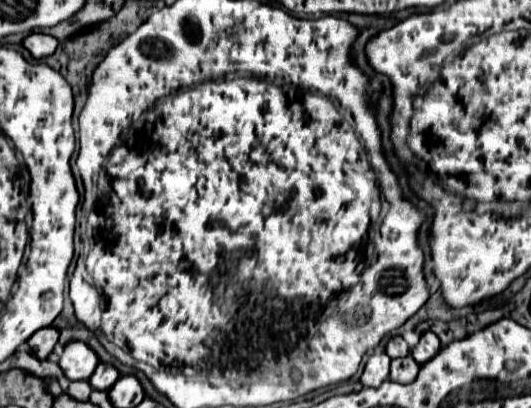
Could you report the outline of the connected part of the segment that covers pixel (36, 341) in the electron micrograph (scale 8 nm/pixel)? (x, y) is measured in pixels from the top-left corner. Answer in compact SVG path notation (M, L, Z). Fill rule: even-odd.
M46 327L46 329L40 329L38 333L34 333L34 337L30 337L26 343L28 343L34 357L46 359L52 353L56 341L58 341L58 335L60 335L58 329Z

